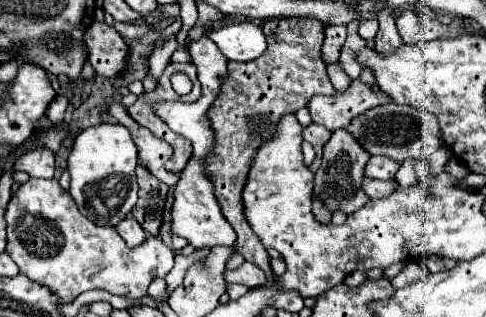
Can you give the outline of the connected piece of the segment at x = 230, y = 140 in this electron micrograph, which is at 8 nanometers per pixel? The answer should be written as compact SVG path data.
M268 19L262 23L262 31L268 43L264 55L248 63L230 61L220 93L208 109L214 131L214 147L206 155L204 171L214 183L214 195L218 197L222 215L238 235L234 249L244 255L246 261L256 263L268 275L268 283L272 283L274 275L270 271L268 251L246 223L242 211L242 189L252 165L252 157L256 149L274 133L282 115L296 113L308 105L314 95L332 95L334 87L328 79L320 53L324 43L324 27L316 19Z

